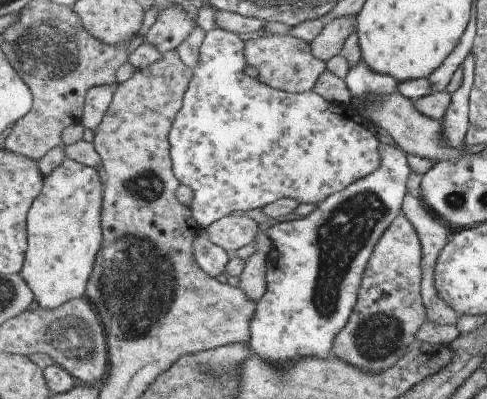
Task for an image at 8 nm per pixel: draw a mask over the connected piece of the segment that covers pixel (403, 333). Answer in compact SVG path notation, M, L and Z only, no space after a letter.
M401 214L387 228L387 232L380 237L379 244L372 253L367 272L363 276L363 286L359 292L355 310L335 342L334 357L368 373L384 373L391 369L406 356L412 342L418 336L420 328L424 326L426 320L429 320L423 299L422 284L423 243L416 227L411 223L411 219Z

